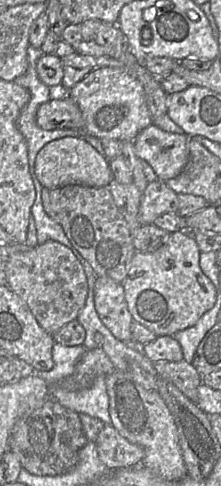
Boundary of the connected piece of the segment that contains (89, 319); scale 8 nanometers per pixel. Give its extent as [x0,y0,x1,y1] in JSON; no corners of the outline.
[76,289,112,357]

